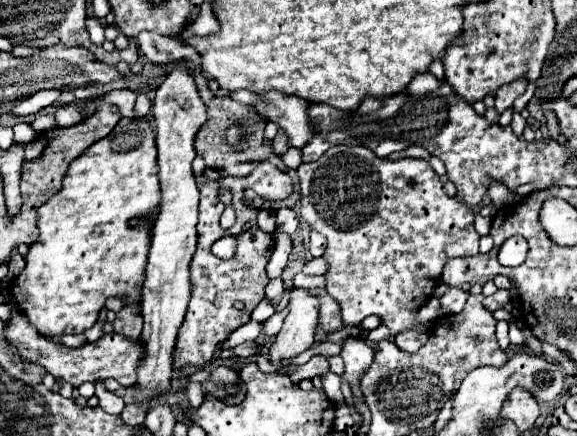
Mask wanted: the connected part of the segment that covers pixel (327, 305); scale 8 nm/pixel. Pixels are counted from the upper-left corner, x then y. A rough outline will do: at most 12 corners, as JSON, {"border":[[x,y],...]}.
{"border":[[312,289],[320,299],[320,327],[326,333],[342,327],[340,303],[326,289]]}

